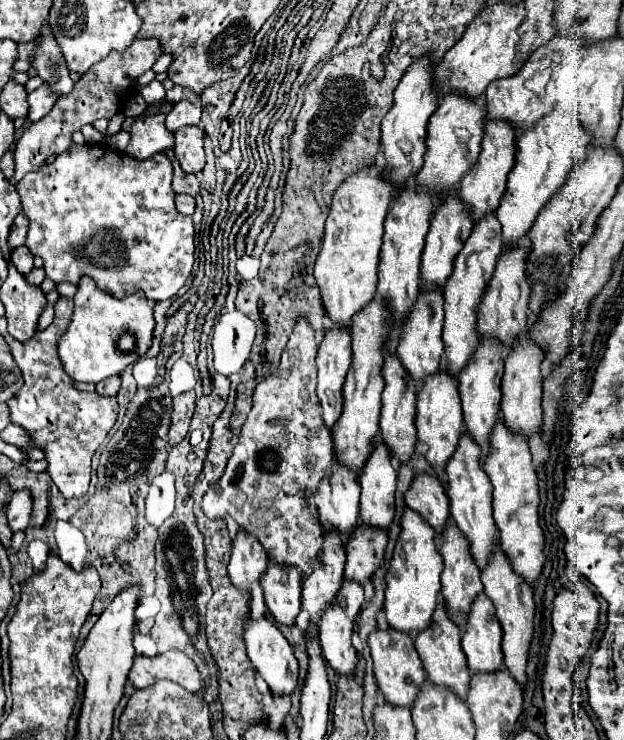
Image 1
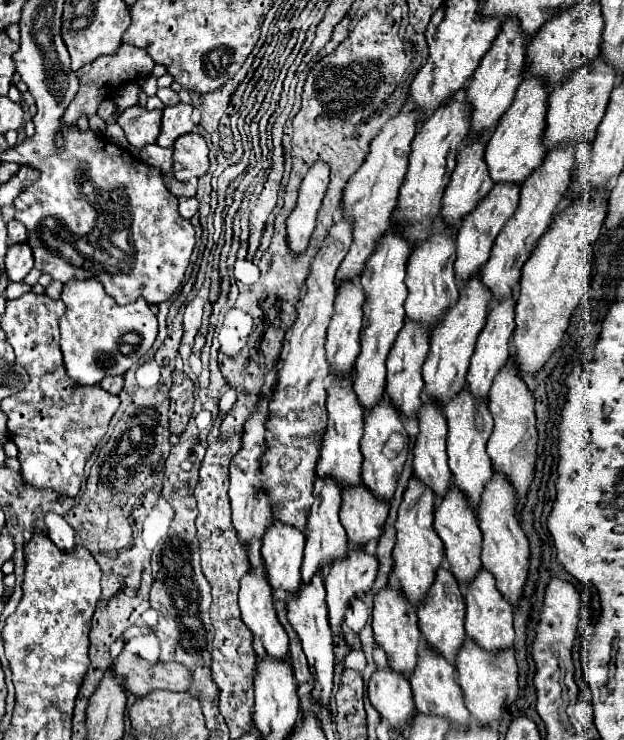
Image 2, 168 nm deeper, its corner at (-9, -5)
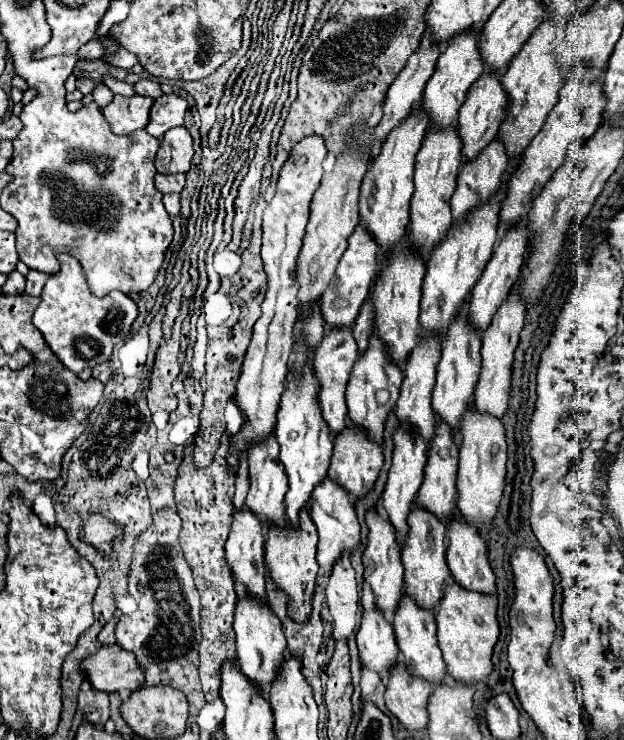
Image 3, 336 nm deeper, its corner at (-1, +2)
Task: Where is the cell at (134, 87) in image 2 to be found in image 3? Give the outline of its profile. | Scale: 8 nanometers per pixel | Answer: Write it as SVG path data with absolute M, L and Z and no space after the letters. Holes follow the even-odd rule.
M97 84L91 96L93 96L93 100L95 100L95 102L97 102L101 108L105 108L105 106L107 106L107 104L113 100L113 92L111 92L111 90L109 90L105 84Z

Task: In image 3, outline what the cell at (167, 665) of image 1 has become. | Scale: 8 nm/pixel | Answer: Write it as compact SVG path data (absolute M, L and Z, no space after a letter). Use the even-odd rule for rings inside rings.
M111 646L101 648L93 656L81 660L79 666L89 680L93 690L101 692L133 692L143 686L141 666L137 664L133 652Z

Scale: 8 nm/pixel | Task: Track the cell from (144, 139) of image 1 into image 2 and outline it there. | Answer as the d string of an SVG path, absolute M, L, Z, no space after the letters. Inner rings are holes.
M135 105L125 109L117 123L123 127L127 141L135 149L143 149L145 145L157 141L161 133L161 115L161 111L145 111L139 105Z

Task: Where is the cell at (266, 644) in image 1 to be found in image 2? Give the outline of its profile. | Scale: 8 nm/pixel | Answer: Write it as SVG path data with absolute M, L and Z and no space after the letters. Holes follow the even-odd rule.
M263 565L259 567L257 573L249 573L245 575L245 579L241 579L241 591L239 591L239 609L241 609L241 619L243 623L249 627L251 633L259 635L265 651L269 657L273 657L275 661L285 661L291 663L291 653L289 653L289 637L285 633L285 629L281 627L281 623L277 621L277 613L273 607L273 597L271 597L271 587L263 575Z

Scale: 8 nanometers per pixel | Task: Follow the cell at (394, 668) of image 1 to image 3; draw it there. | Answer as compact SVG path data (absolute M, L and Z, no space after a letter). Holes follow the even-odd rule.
M375 510L365 512L367 522L367 546L363 550L363 566L365 566L365 580L371 584L375 592L375 604L385 612L391 614L401 596L403 596L403 564L401 564L401 546L397 544L397 532L389 520L383 518L383 514Z

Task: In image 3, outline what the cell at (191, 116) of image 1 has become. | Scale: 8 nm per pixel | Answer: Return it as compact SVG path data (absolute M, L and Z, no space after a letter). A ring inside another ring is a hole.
M163 94L161 98L155 100L155 104L151 108L151 118L149 118L149 124L145 126L145 130L151 136L161 138L169 128L183 126L185 110L187 110L185 98L181 98L177 94Z

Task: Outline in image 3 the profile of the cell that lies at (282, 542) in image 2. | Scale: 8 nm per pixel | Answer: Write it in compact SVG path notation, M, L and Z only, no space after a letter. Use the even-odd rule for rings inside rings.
M271 432L267 438L261 442L253 442L249 446L249 478L251 478L251 490L247 494L245 504L251 508L255 514L263 514L261 520L265 526L275 524L275 526L285 526L285 492L287 492L287 476L285 468L279 460L279 442L275 438L275 432Z

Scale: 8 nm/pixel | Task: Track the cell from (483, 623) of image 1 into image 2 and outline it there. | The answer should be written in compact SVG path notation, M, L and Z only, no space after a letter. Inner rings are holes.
M481 569L479 575L473 579L473 583L469 583L465 603L467 603L465 631L467 631L469 639L473 639L481 649L485 649L489 653L513 649L513 639L515 639L513 607L501 597L501 593L495 587L495 579L491 575L487 575L485 569Z

